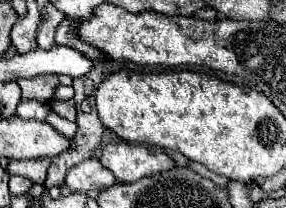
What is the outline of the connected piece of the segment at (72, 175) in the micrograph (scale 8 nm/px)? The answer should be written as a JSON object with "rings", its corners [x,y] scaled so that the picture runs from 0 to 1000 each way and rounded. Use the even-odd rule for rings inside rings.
{"rings":[[[315,760],[259,808],[245,808],[245,827],[231,837],[224,885],[252,913],[252,923],[308,923],[308,913],[364,913],[378,894],[392,894],[406,865],[392,846],[385,817],[357,808],[357,788],[336,760]]]}

